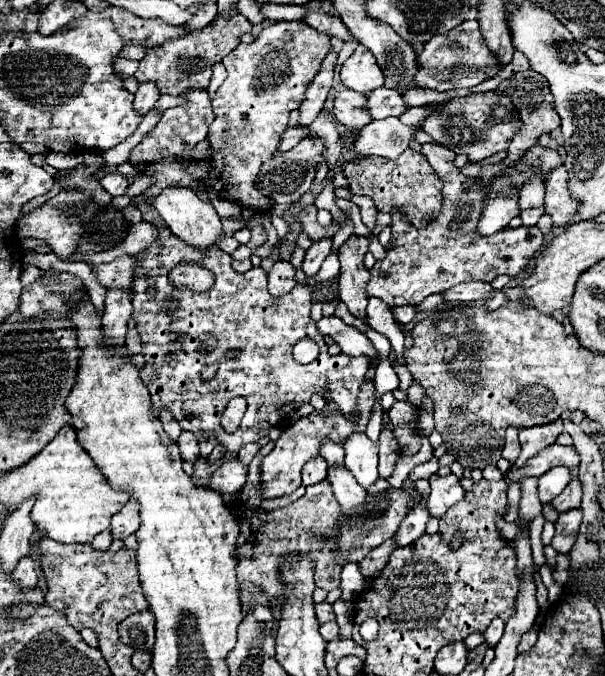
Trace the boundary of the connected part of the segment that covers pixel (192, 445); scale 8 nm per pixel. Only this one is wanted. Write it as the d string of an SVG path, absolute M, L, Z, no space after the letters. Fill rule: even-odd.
M183 430L181 436L177 438L177 446L181 450L181 458L187 462L197 462L199 460L199 444L193 436L193 432Z

